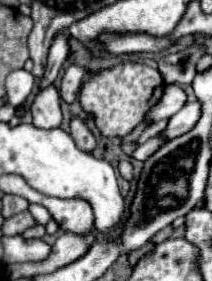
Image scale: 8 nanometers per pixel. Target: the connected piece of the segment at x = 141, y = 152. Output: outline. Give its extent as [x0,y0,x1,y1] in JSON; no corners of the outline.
[132,137,164,161]

